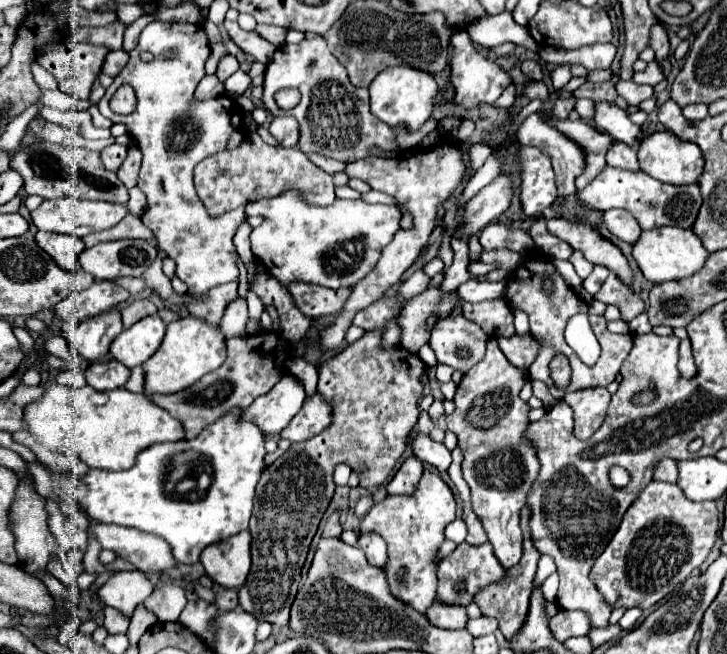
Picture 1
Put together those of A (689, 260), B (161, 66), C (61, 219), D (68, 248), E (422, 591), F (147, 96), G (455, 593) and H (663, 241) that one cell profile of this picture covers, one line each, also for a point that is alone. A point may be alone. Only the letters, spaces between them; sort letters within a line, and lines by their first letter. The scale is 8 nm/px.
A H
B F
C
D
E
G

